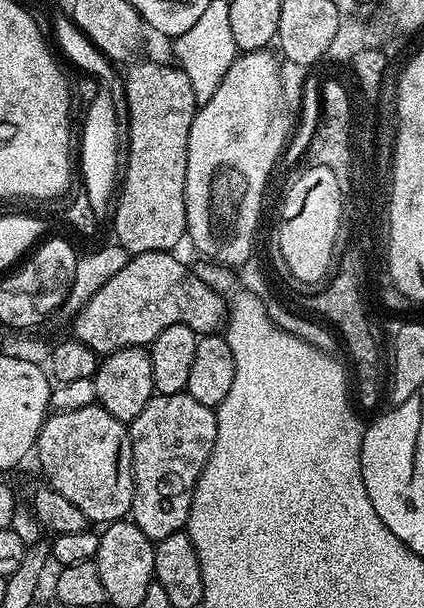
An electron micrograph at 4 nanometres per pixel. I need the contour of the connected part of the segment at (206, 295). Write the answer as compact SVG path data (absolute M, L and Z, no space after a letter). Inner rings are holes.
M137 253L125 263L117 275L111 279L73 317L75 322L74 340L85 343L96 355L116 353L119 349L128 349L131 345L150 346L151 342L170 325L184 325L197 335L211 335L215 329L224 324L225 300L224 294L213 291L213 287L205 287L201 279L197 279L194 268L182 265L177 258L165 253Z

